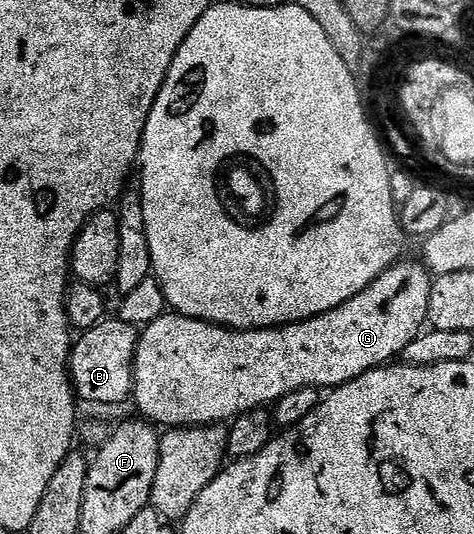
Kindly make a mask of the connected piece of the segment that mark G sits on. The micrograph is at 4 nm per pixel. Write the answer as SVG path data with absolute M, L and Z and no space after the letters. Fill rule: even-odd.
M399 261L385 270L373 284L352 295L343 306L312 318L303 318L300 322L264 330L231 330L213 322L202 322L199 318L186 318L177 312L164 313L141 331L138 349L134 352L132 402L138 405L142 413L139 415L165 428L226 422L249 414L251 410L270 408L273 402L297 390L306 390L309 386L343 386L377 366L393 363L402 350L408 348L411 340L424 330L424 266L421 261L406 261Z

